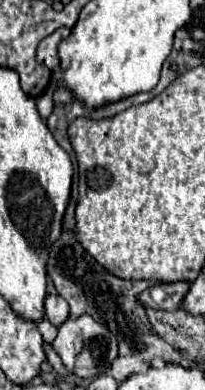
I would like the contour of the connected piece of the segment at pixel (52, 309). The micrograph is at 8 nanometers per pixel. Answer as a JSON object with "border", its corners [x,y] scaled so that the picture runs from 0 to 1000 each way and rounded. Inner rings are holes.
{"border":[[[224,759],[215,810],[283,841],[332,821],[332,774],[302,759]]]}

